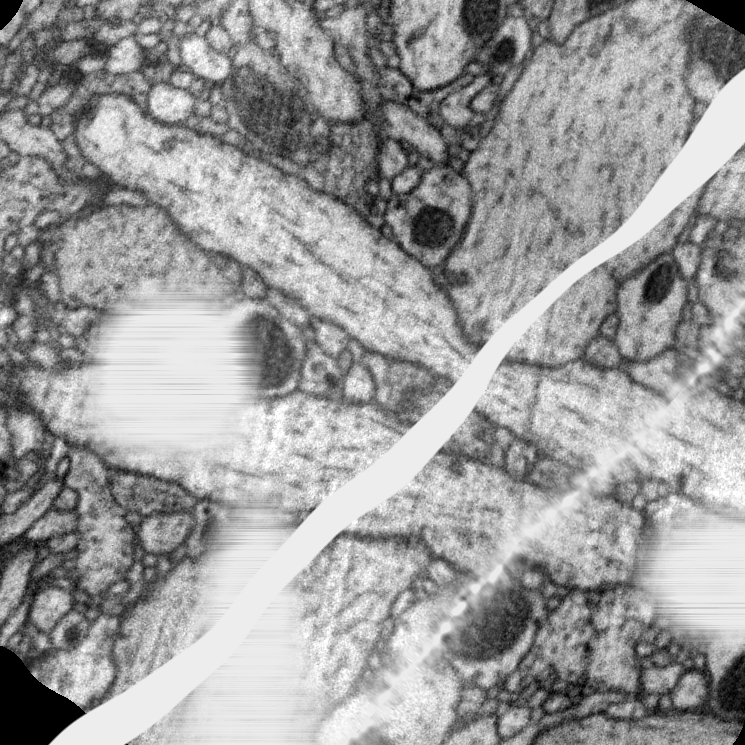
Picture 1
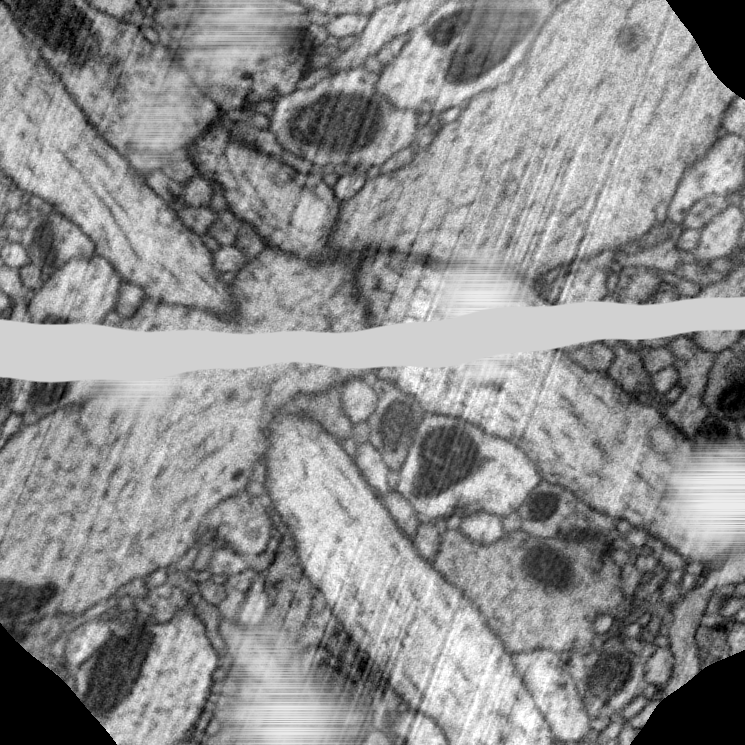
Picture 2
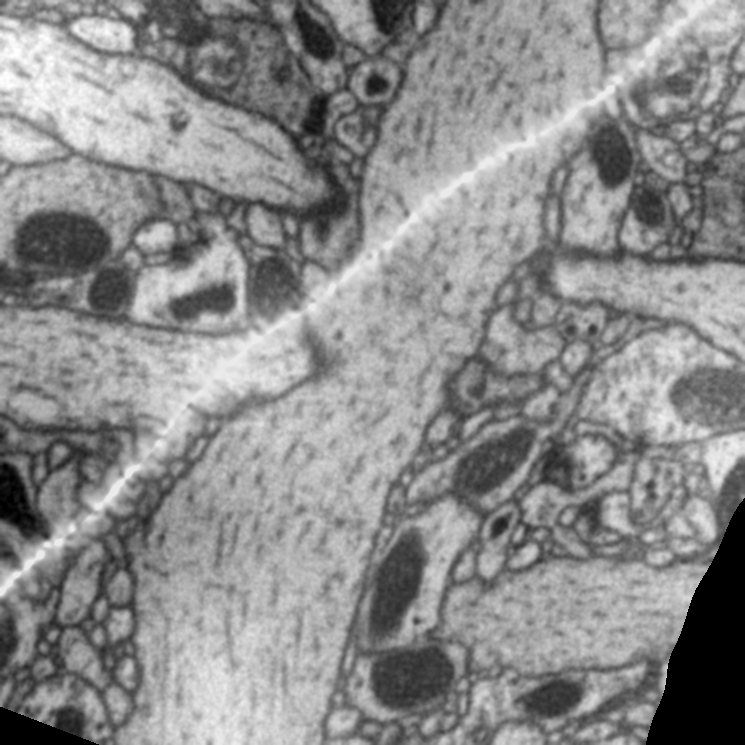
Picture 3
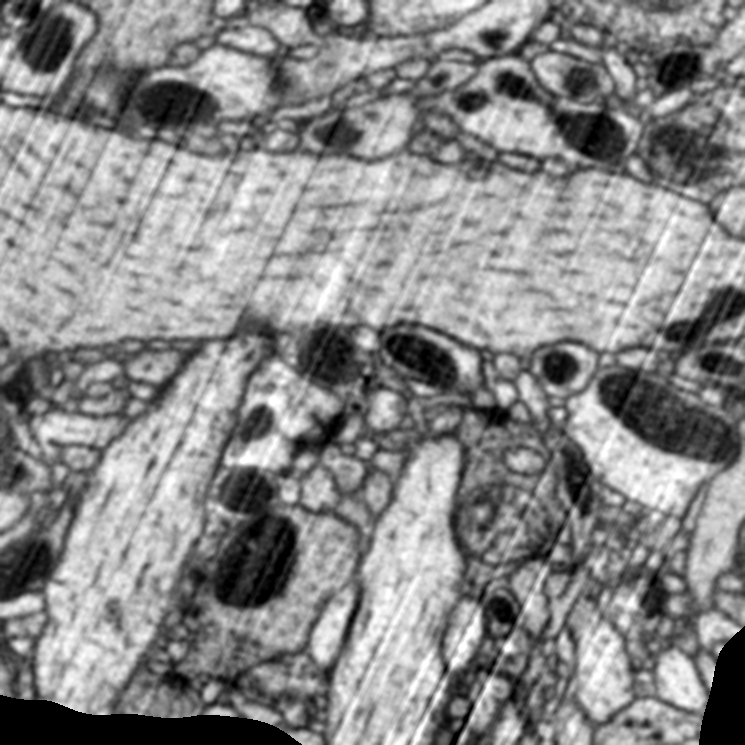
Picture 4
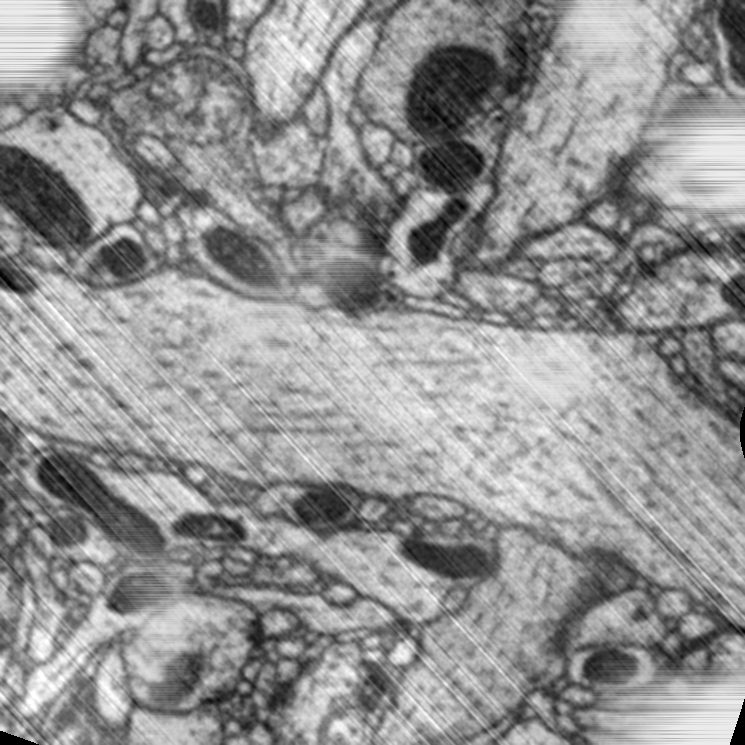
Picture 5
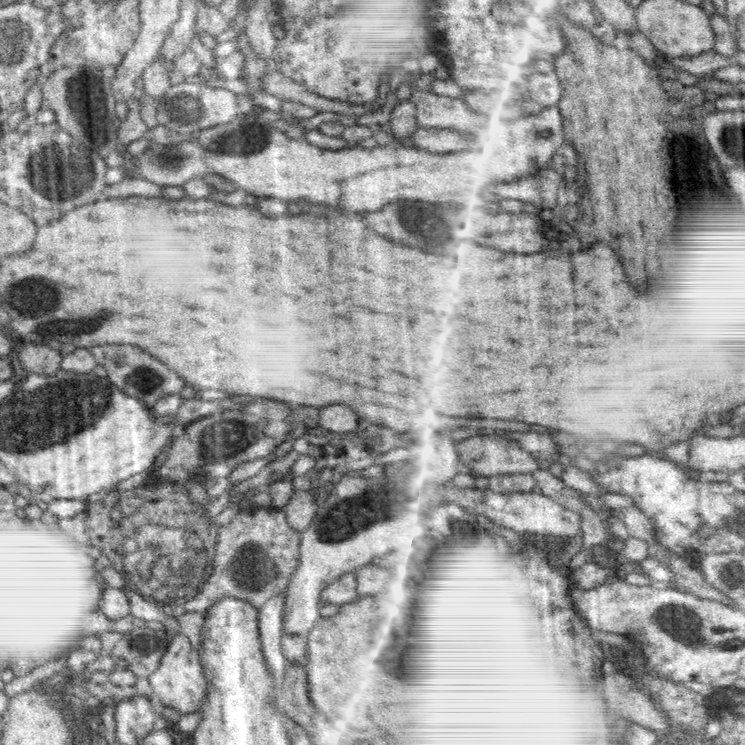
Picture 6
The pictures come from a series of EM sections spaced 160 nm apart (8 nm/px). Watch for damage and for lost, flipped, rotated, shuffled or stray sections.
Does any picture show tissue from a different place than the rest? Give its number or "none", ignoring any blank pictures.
none

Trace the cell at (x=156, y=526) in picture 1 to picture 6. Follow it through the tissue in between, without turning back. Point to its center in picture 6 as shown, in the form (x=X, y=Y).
(x=490, y=456)

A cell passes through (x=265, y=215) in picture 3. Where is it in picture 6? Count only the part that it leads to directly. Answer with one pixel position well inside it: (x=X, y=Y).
(x=302, y=507)

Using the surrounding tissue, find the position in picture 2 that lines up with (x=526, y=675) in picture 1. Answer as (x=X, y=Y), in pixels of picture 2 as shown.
(x=334, y=54)

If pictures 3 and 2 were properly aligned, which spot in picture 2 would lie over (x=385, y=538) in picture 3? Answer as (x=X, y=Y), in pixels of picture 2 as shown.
(x=445, y=113)

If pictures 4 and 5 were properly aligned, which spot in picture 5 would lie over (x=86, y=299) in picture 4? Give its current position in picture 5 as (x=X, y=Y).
(x=583, y=378)

